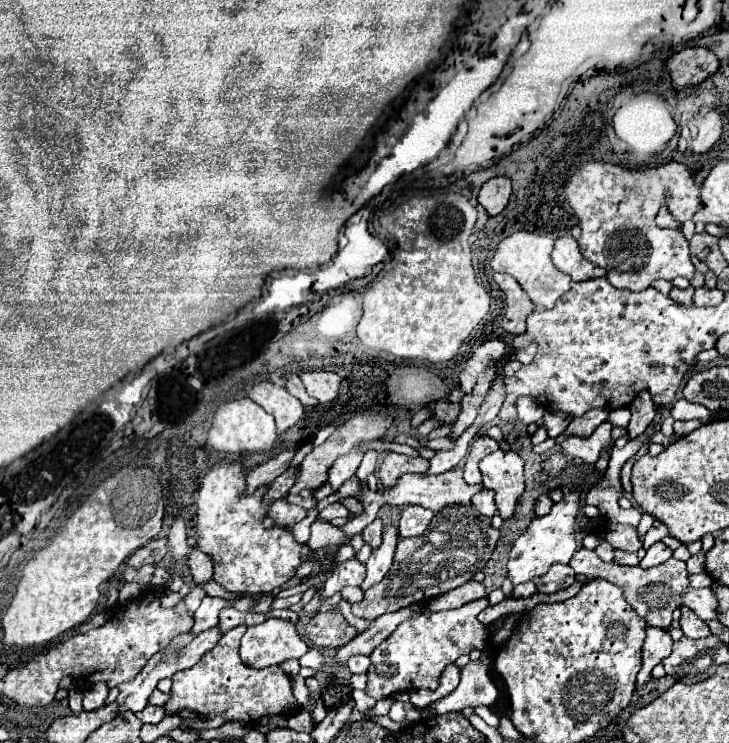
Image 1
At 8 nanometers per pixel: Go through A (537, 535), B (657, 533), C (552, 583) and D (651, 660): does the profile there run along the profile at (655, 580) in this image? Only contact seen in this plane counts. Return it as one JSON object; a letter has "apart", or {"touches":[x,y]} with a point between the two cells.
{"A":{"touches":[573,555]},"B":"apart","C":{"touches":[572,568]},"D":{"touches":[659,628]}}

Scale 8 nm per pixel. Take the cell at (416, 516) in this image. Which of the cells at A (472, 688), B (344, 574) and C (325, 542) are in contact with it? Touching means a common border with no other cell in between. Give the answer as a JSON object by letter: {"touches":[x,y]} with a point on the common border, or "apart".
{"A":"apart","B":"apart","C":"apart"}

